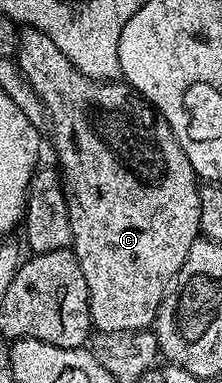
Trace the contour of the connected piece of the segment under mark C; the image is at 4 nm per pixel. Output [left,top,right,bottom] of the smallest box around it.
[17,28,201,332]

